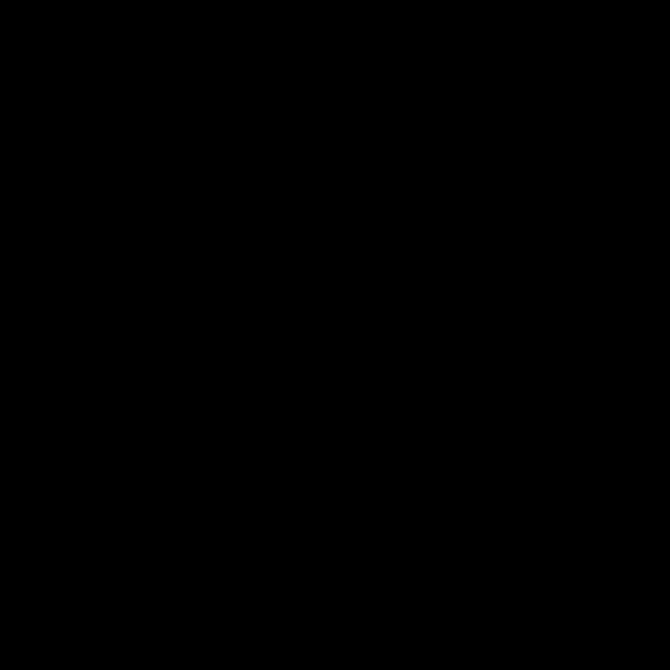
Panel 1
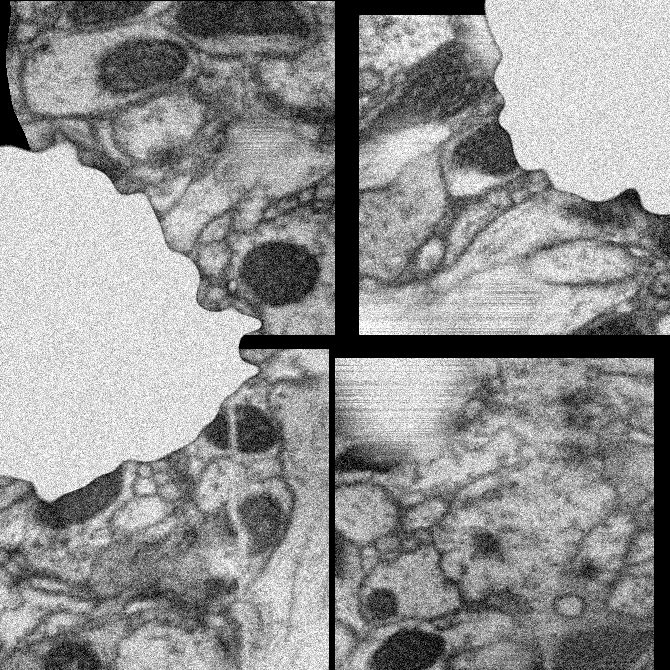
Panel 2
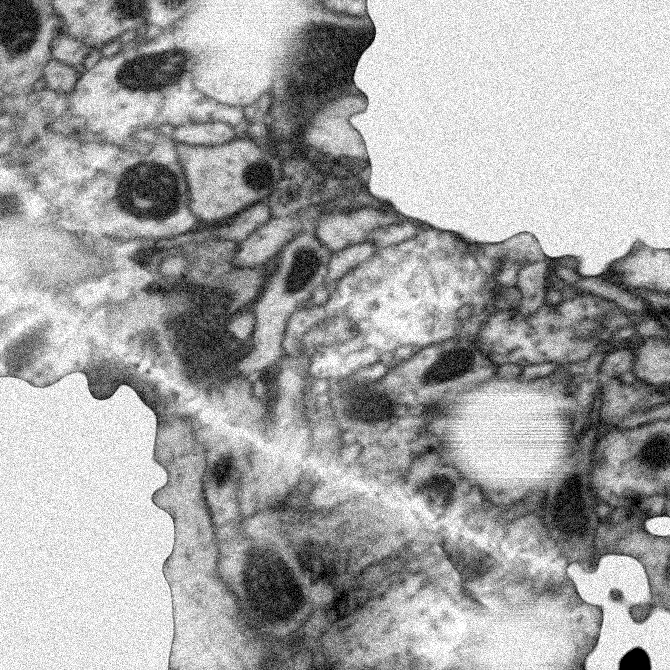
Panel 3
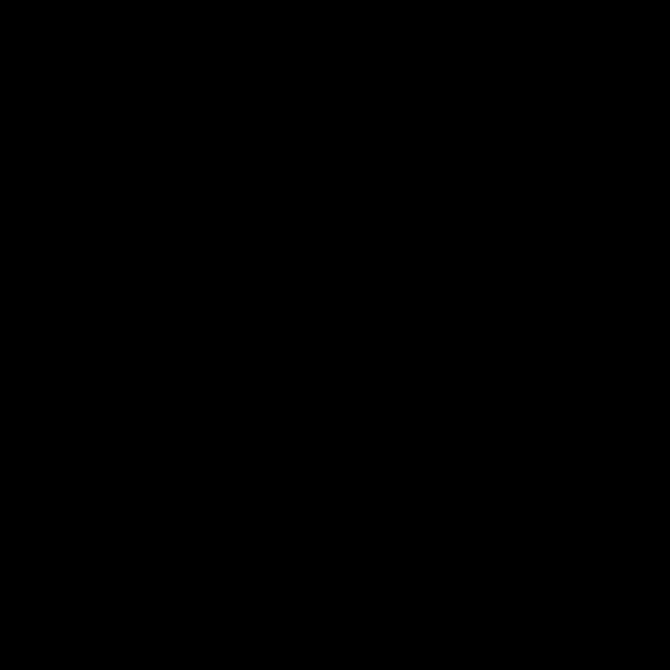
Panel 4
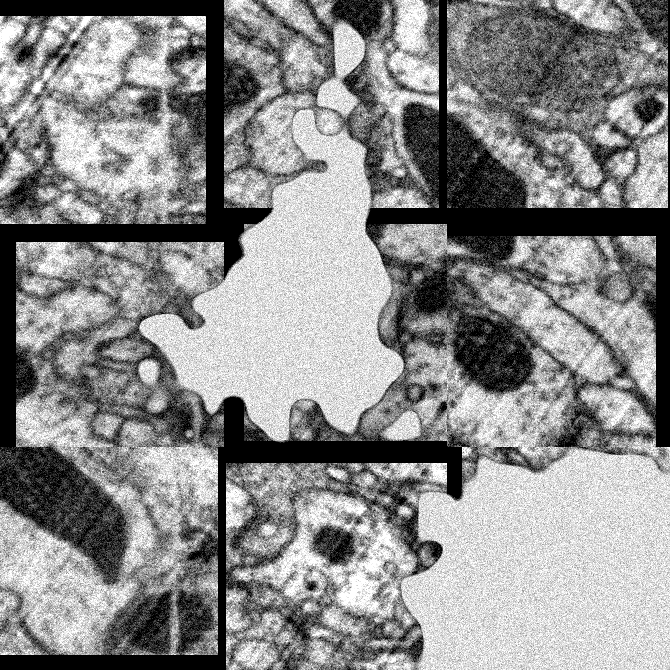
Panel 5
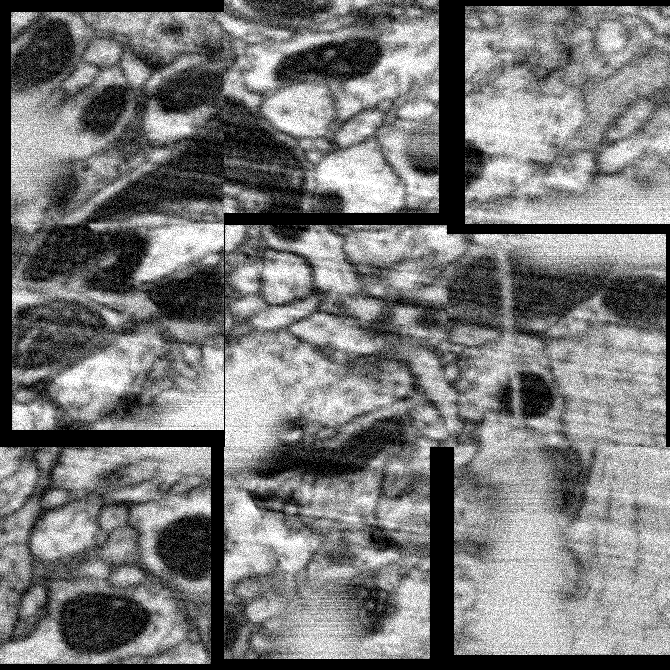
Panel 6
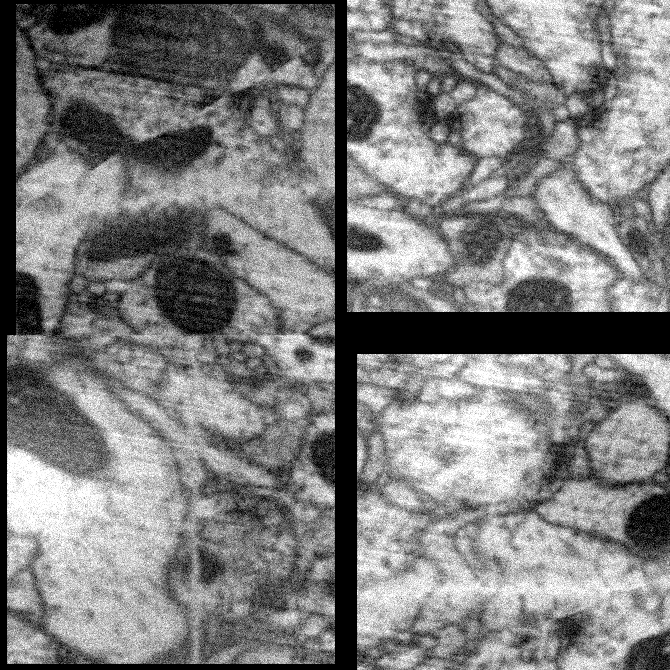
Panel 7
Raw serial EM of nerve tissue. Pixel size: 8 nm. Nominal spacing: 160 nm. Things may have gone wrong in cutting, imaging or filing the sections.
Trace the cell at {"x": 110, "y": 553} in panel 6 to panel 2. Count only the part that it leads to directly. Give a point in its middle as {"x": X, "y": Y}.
{"x": 212, "y": 259}

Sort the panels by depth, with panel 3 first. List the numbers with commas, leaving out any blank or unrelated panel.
3, 6, 2, 7, 5

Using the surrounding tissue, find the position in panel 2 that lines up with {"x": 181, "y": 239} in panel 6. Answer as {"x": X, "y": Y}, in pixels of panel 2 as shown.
{"x": 583, "y": 292}

